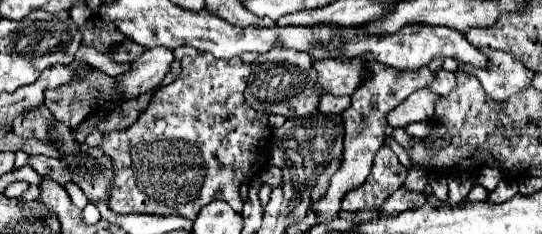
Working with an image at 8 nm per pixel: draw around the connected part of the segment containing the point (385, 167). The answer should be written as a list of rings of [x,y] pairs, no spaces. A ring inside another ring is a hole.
[[[386,145],[378,149],[374,157],[372,171],[362,187],[356,191],[350,191],[346,199],[342,201],[342,211],[358,213],[358,211],[370,211],[380,209],[382,203],[404,185],[404,179],[408,175],[408,169],[398,161],[398,157],[388,149]]]

